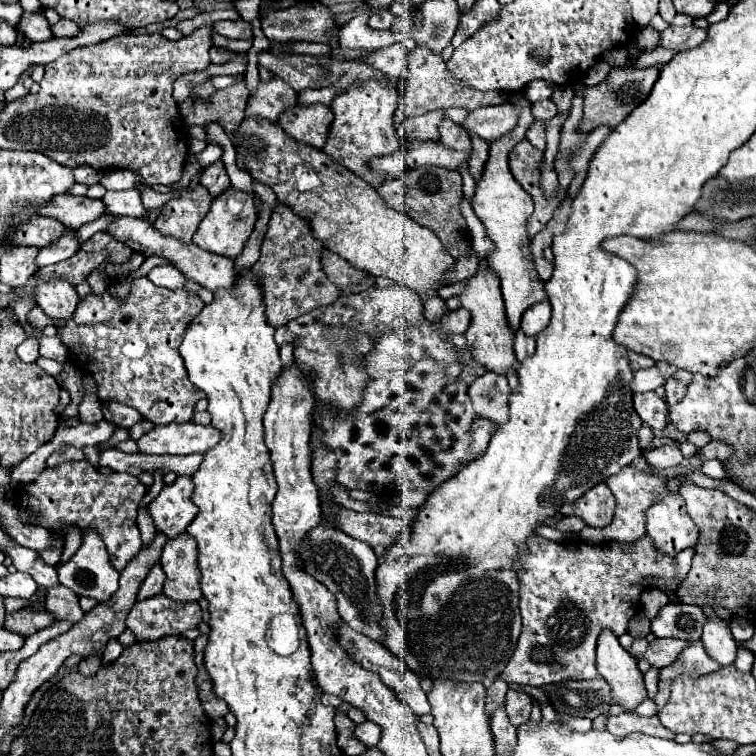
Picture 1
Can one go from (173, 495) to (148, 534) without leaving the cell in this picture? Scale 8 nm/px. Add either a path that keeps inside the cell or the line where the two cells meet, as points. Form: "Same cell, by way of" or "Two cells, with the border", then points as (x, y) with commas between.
Two cells, with the border (147, 507), (147, 511), (149, 512), (150, 518), (153, 520), (153, 525), (155, 526), (155, 529), (158, 531), (158, 534)

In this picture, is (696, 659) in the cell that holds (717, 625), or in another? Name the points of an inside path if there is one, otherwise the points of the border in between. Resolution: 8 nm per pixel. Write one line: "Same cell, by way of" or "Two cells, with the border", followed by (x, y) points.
Two cells, with the border (700, 640), (702, 646), (705, 648), (706, 654), (709, 655), (711, 659), (714, 659), (714, 662), (719, 663), (719, 665), (722, 668)

